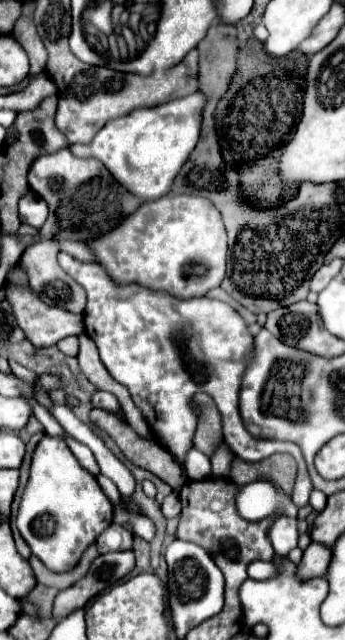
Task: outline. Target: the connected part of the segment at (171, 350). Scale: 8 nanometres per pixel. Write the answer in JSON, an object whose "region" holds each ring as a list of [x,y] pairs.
{"region":[[[64,251],[58,255],[58,261],[86,289],[88,307],[84,311],[84,325],[100,351],[102,363],[118,383],[128,387],[134,403],[150,423],[154,437],[158,437],[166,451],[182,463],[188,449],[193,447],[197,417],[190,405],[194,393],[202,389],[218,403],[224,441],[236,457],[254,463],[274,453],[288,453],[296,459],[298,477],[292,501],[296,507],[308,505],[312,481],[300,447],[286,441],[256,439],[242,423],[238,393],[246,365],[254,357],[254,337],[234,307],[208,297],[180,301],[170,297],[170,293],[152,291],[138,283],[118,285],[102,265],[82,263]]]}

